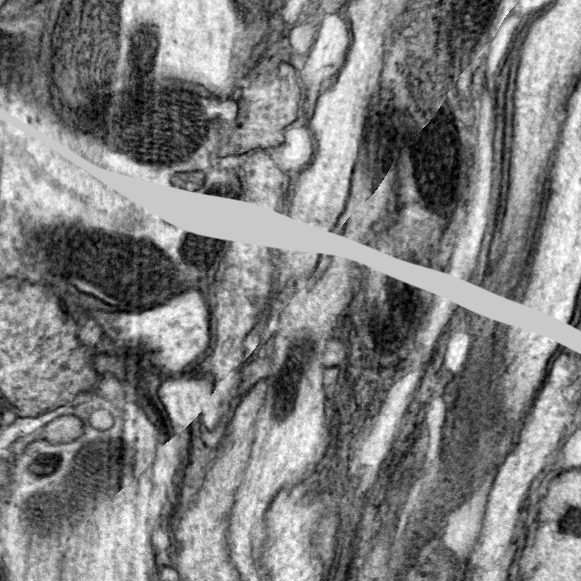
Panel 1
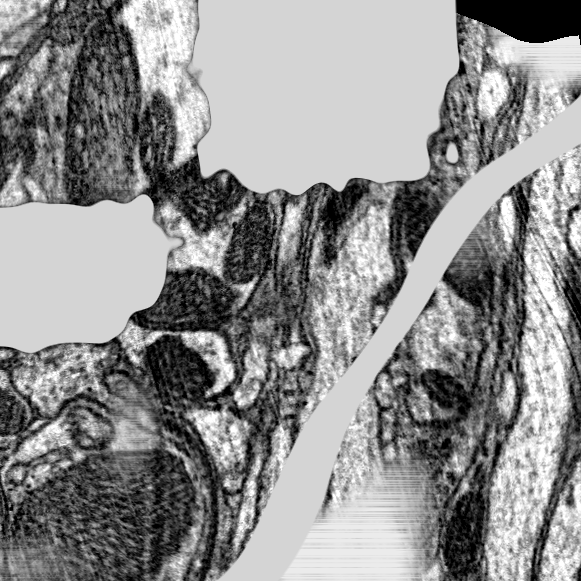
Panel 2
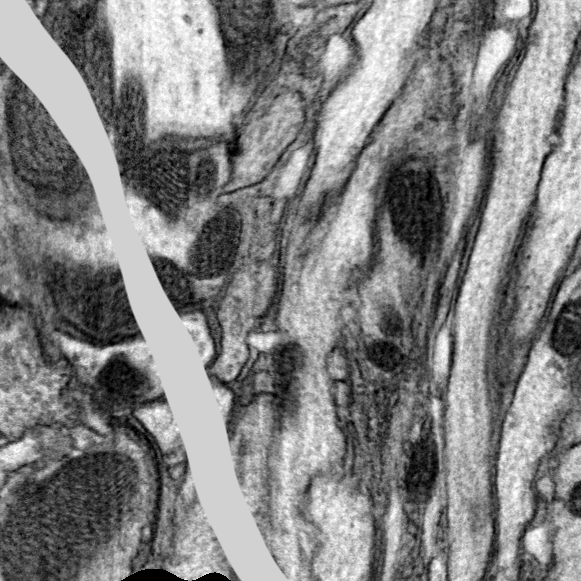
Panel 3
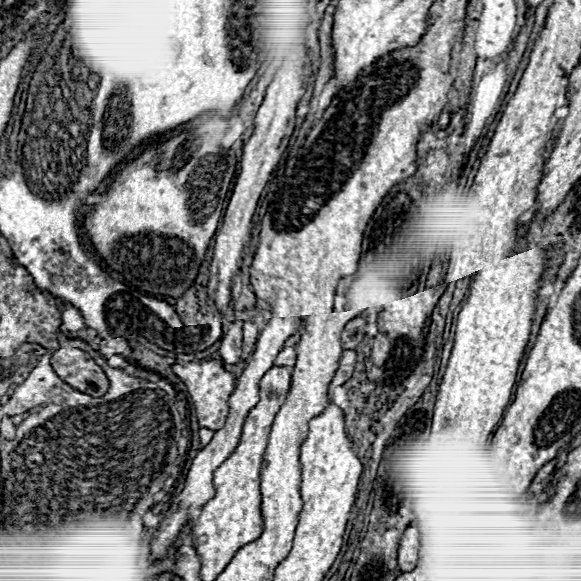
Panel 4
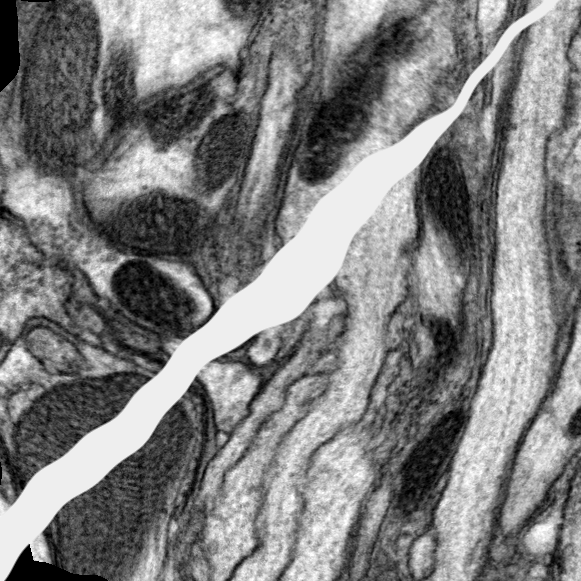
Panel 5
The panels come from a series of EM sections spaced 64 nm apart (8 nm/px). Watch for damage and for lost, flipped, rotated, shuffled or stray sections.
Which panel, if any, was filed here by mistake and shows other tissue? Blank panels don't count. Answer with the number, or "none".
none

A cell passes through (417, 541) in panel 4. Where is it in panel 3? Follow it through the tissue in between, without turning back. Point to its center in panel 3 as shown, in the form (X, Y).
(438, 568)

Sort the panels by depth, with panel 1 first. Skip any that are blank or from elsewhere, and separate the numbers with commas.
1, 3, 2, 5, 4

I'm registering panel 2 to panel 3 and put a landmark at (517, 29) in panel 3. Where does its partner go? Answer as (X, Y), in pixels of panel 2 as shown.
(515, 75)

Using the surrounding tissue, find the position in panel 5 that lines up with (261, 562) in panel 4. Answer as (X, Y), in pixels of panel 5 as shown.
(266, 569)

